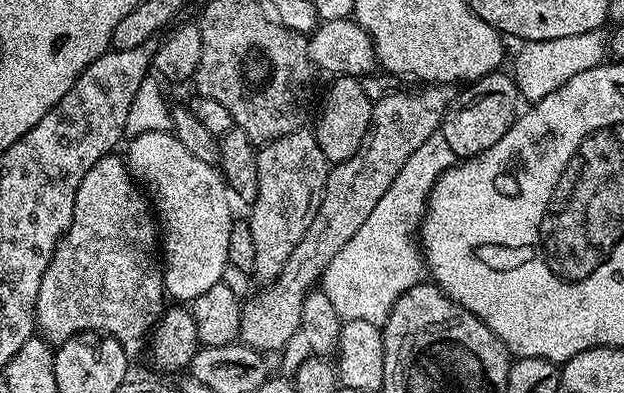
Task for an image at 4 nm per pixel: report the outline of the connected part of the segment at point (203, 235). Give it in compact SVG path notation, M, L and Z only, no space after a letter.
M148 131L144 135L129 138L124 164L131 177L144 190L160 230L160 249L166 252L166 265L162 275L162 283L166 292L175 302L193 303L204 291L216 287L224 275L224 267L228 259L228 231L232 231L236 220L230 214L231 194L223 180L221 172L214 165L204 163L204 159L196 159L184 143L170 131Z

